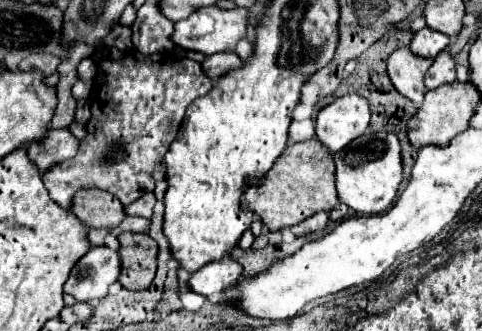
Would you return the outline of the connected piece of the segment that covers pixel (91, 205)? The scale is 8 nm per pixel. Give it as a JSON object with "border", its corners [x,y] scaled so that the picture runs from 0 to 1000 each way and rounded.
{"border":[[[164,574],[147,610],[147,634],[185,689],[239,689],[259,659],[255,616],[218,574]]]}

